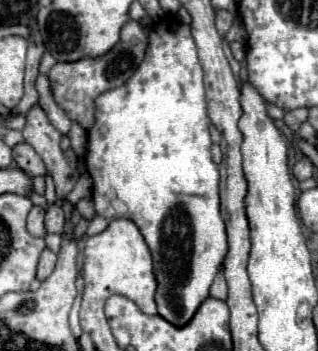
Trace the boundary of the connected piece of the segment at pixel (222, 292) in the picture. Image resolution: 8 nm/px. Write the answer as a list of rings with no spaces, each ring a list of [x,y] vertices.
[[[222,270],[216,274],[214,288],[210,288],[210,298],[226,300],[226,280],[224,280],[224,274],[222,274]]]

